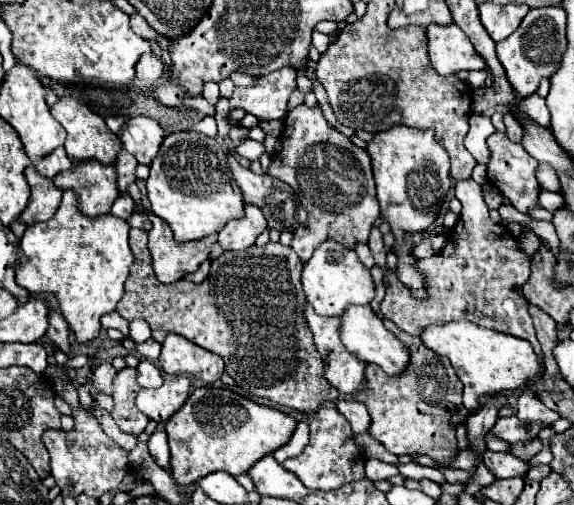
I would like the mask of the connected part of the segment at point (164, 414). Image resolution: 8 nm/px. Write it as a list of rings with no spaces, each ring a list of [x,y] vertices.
[[[188,376],[168,378],[160,388],[140,390],[136,398],[138,410],[150,416],[156,422],[166,422],[188,398],[190,394],[190,380]]]

